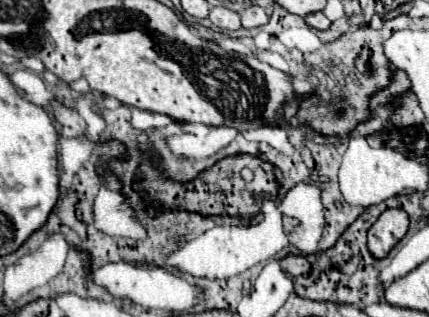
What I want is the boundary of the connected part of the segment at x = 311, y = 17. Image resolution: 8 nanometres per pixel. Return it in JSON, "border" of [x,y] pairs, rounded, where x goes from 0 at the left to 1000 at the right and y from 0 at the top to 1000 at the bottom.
{"border":[[[751,38],[718,44],[709,63],[713,63],[718,82],[727,82],[727,88],[737,88],[737,95],[760,95],[760,88],[769,88],[769,63],[765,63]]]}

